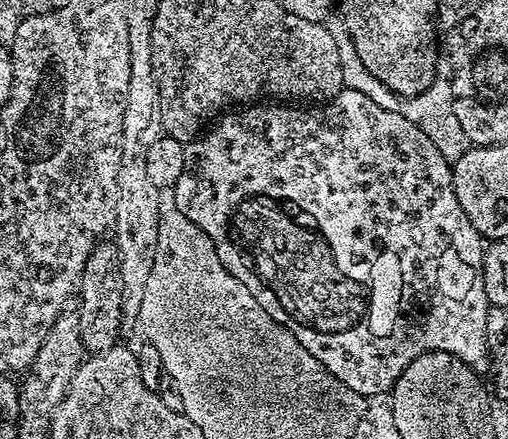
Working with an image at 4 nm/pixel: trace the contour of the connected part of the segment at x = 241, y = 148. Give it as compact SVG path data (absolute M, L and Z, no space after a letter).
M342 88L334 98L314 105L317 106L314 110L300 110L297 106L300 105L246 105L242 109L246 109L242 114L226 113L224 116L221 116L226 116L226 118L218 117L216 119L216 122L218 121L217 126L210 125L204 133L188 143L185 148L185 159L183 160L183 176L179 176L179 180L173 185L172 189L173 195L175 196L175 204L179 208L179 212L183 212L183 216L187 216L187 220L191 220L200 230L207 232L207 236L215 244L215 252L219 256L219 260L223 260L223 268L227 268L227 272L231 272L231 276L235 276L235 280L239 280L239 284L243 284L243 288L247 288L247 292L251 292L251 296L255 296L255 300L259 300L259 308L263 308L263 312L267 312L267 316L271 316L271 320L278 322L284 330L288 330L290 334L294 334L297 338L297 343L332 378L336 378L338 382L343 383L347 388L351 388L351 392L359 392L366 400L373 400L378 396L388 395L392 391L393 385L399 380L401 373L407 368L407 364L411 364L411 360L415 360L427 352L435 352L436 350L453 354L459 360L463 360L463 364L470 366L478 376L488 375L491 370L489 364L489 344L487 342L487 312L489 311L490 305L487 300L487 292L483 292L483 256L485 255L486 243L483 241L479 231L475 228L475 224L471 224L471 220L467 218L467 212L463 212L463 204L459 202L459 196L453 187L453 168L450 159L445 158L441 154L440 148L433 143L430 136L427 136L427 133L423 132L422 128L416 126L407 116L401 115L399 111L388 110L379 104L375 104L375 100L371 100L371 96L363 92Z

